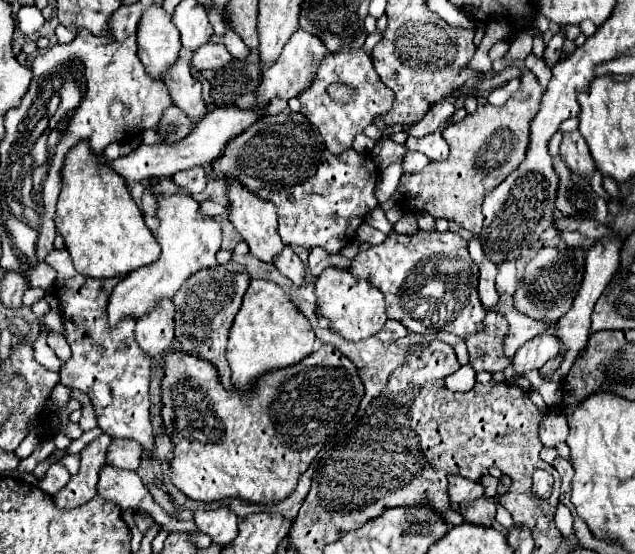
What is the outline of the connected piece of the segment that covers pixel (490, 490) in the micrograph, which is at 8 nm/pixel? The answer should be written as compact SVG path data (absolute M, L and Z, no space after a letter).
M482 476L480 478L480 484L486 488L486 498L490 498L490 500L494 500L496 504L500 504L500 496L498 496L498 492L496 492L496 488L498 488L498 480L496 478L492 478L492 476Z

